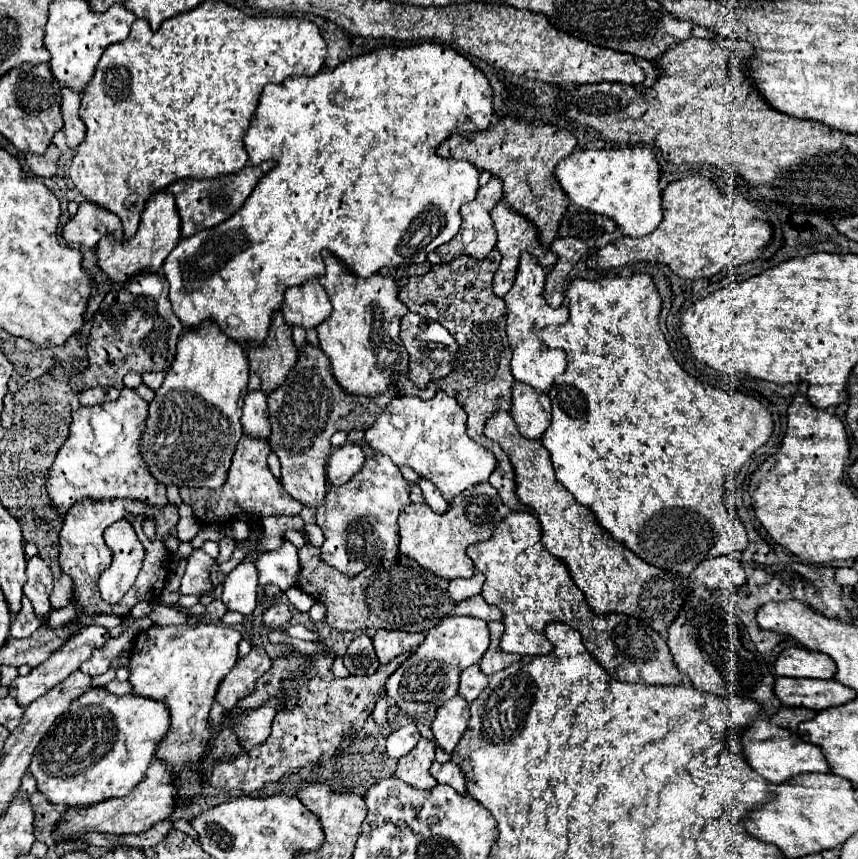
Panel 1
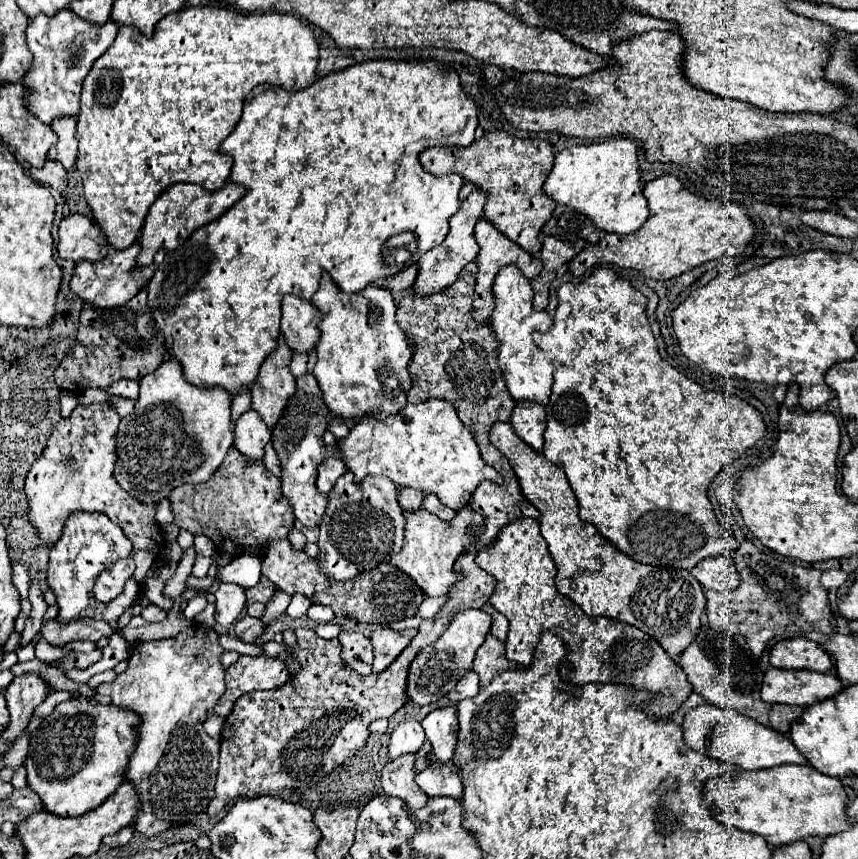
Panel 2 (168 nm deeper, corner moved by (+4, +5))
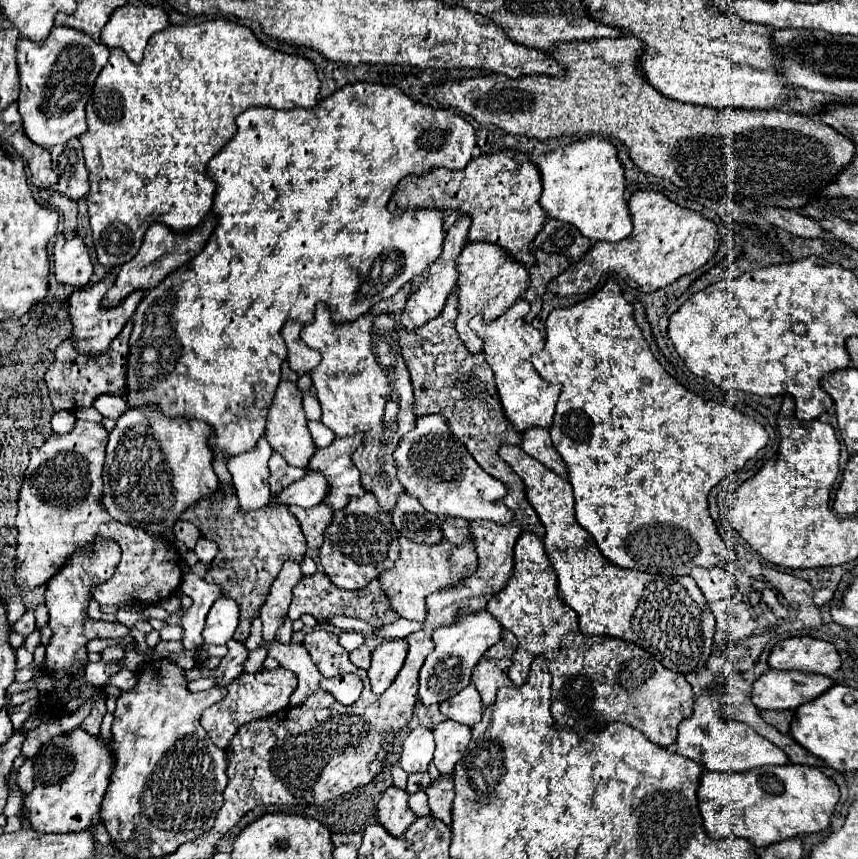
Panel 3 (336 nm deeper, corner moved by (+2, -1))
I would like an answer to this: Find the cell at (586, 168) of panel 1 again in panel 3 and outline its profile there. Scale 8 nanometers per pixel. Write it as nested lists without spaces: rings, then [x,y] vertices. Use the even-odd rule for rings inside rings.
[[[597,135],[583,137],[539,157],[535,165],[543,181],[543,195],[539,203],[551,219],[575,225],[581,235],[589,237],[589,241],[593,243],[621,241],[629,237],[633,223],[629,217],[627,201],[623,199],[623,165],[617,159],[617,149],[613,147],[613,143]]]

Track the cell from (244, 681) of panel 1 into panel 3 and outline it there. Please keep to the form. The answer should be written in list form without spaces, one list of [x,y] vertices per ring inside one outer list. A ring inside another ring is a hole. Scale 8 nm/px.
[[[283,667],[279,669],[271,669],[271,671],[259,671],[255,675],[239,675],[229,687],[227,687],[227,697],[221,699],[219,703],[211,705],[203,717],[201,717],[201,725],[203,729],[209,733],[211,741],[219,747],[219,749],[227,749],[227,745],[231,743],[233,735],[237,733],[237,729],[249,721],[257,721],[257,719],[265,719],[281,709],[285,709],[289,705],[289,697],[297,687],[297,675],[293,671],[287,671]]]

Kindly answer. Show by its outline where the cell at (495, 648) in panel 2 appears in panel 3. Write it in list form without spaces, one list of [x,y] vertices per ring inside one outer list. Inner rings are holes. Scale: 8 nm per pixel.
[[[481,659],[473,669],[473,685],[481,695],[481,703],[489,707],[495,701],[495,693],[499,687],[509,687],[511,679],[507,675],[511,667],[511,659]]]

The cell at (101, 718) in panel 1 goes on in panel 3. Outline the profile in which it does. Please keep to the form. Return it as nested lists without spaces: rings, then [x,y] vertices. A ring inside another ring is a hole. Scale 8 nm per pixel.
[[[73,729],[67,735],[55,737],[51,745],[45,745],[43,751],[35,757],[35,789],[29,793],[29,797],[23,799],[23,805],[27,809],[25,819],[31,825],[31,829],[41,833],[77,833],[85,831],[93,825],[93,817],[101,809],[103,795],[109,785],[109,777],[113,771],[113,757],[109,745],[103,745],[101,737],[91,737],[83,729]]]

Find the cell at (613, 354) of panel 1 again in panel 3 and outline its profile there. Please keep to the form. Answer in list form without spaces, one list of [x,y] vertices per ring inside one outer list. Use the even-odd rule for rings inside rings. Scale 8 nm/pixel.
[[[609,279],[605,283],[605,287],[601,291],[597,291],[593,297],[589,297],[573,307],[553,309],[549,313],[545,325],[547,325],[547,333],[541,333],[545,337],[543,351],[533,353],[531,363],[533,363],[535,371],[545,381],[563,385],[563,393],[557,401],[557,411],[553,417],[555,421],[551,427],[551,439],[553,439],[553,447],[561,453],[561,457],[567,463],[567,471],[569,471],[567,477],[569,477],[569,483],[571,483],[573,495],[575,495],[577,521],[585,531],[589,531],[593,535],[603,557],[609,563],[623,567],[623,569],[649,571],[649,573],[669,575],[669,577],[689,575],[693,571],[693,565],[695,567],[717,567],[719,563],[727,563],[727,561],[735,559],[735,553],[723,543],[723,539],[719,537],[719,533],[715,529],[715,523],[713,523],[709,509],[707,509],[707,495],[725,475],[739,471],[749,459],[753,459],[757,455],[759,449],[763,449],[767,445],[767,431],[763,429],[763,425],[759,425],[753,417],[747,417],[727,405],[721,405],[715,401],[705,401],[703,397],[699,397],[699,395],[687,391],[683,385],[679,385],[649,351],[649,345],[643,339],[643,333],[633,319],[633,307],[625,301],[625,297],[621,295],[621,289],[617,287],[617,281],[613,281],[613,279]]]

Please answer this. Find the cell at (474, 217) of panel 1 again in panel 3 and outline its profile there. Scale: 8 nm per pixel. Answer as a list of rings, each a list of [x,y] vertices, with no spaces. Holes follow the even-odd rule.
[[[461,215],[445,233],[445,241],[443,241],[443,251],[437,257],[437,261],[433,261],[433,265],[429,265],[429,269],[425,269],[425,273],[421,273],[419,277],[415,277],[411,281],[411,293],[407,297],[405,309],[401,313],[401,325],[405,329],[419,329],[421,325],[425,325],[427,321],[435,319],[443,307],[447,297],[453,293],[455,283],[457,283],[457,269],[455,269],[455,259],[461,253],[461,249],[465,247],[465,239],[467,239],[467,231],[469,231],[469,217]]]

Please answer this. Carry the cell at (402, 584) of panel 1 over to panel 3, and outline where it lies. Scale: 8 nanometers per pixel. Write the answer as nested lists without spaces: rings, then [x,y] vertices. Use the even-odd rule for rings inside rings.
[[[315,573],[311,577],[303,577],[297,587],[293,589],[293,601],[289,605],[289,619],[299,619],[303,613],[313,615],[315,619],[331,619],[335,615],[345,615],[345,617],[357,617],[373,627],[381,627],[381,625],[389,625],[395,619],[399,619],[397,613],[393,613],[389,609],[389,599],[385,597],[379,579],[371,581],[365,589],[359,591],[343,591],[337,585],[333,585],[329,581],[329,577],[325,577],[323,573]]]

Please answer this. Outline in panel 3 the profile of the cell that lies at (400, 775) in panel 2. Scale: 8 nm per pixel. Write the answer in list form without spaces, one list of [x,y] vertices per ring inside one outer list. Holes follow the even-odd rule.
[[[391,787],[383,793],[377,805],[377,815],[379,815],[377,821],[393,837],[405,835],[405,829],[409,829],[409,825],[415,821],[415,813],[409,809],[407,797],[409,797],[407,791]]]

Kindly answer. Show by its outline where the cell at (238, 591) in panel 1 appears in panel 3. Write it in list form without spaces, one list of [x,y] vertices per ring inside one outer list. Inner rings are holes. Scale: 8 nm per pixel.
[[[219,597],[205,621],[205,629],[203,629],[203,639],[209,645],[225,645],[239,623],[239,607],[237,603],[233,603],[233,599],[229,597]]]

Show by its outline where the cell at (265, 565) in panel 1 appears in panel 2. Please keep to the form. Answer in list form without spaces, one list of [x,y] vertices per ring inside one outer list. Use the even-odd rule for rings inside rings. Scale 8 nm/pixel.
[[[243,553],[239,557],[235,557],[229,565],[219,567],[219,579],[221,581],[229,581],[229,583],[237,583],[243,585],[245,589],[255,587],[259,577],[261,577],[261,557],[259,555],[249,555]]]

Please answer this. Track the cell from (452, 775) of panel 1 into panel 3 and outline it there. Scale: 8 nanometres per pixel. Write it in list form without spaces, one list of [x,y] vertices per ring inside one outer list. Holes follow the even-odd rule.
[[[443,775],[439,781],[435,781],[427,791],[431,815],[443,821],[445,825],[451,825],[451,809],[453,809],[453,781],[449,775]]]

